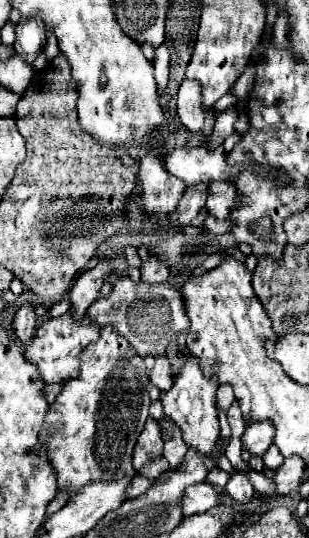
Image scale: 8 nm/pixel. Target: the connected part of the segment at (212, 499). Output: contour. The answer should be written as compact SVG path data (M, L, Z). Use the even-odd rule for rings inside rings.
M209 482L193 484L191 488L187 488L187 492L183 496L183 516L207 512L209 508L217 506L219 502L221 502L221 496L219 496L217 486L209 484Z

